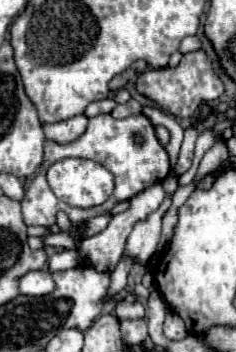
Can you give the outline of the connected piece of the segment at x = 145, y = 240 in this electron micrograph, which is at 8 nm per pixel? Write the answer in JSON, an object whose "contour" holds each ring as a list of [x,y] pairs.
{"contour":[[[168,175],[162,182],[162,186],[165,191],[163,203],[145,220],[141,220],[133,226],[133,230],[127,238],[127,244],[125,244],[125,254],[131,256],[139,264],[147,264],[157,250],[157,242],[159,242],[162,231],[162,219],[172,204],[173,194],[179,187],[178,178]]]}

